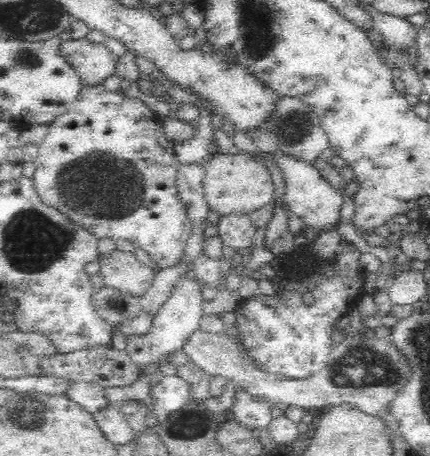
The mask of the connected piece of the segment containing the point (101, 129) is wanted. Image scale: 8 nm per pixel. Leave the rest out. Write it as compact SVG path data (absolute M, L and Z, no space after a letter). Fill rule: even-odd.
M104 86L82 87L67 112L47 124L47 134L38 145L38 155L34 162L35 171L32 181L38 196L45 204L59 209L59 212L69 216L71 220L87 226L87 229L91 230L91 233L95 233L95 236L99 239L111 237L115 240L123 238L131 241L135 248L140 247L149 253L151 262L154 261L160 269L165 269L174 266L181 259L187 238L190 236L190 226L185 205L181 203L176 187L177 173L181 164L174 155L174 144L169 141L163 132L161 121L162 118L149 109L143 101L129 99L124 94L111 94L111 92L107 92Z

